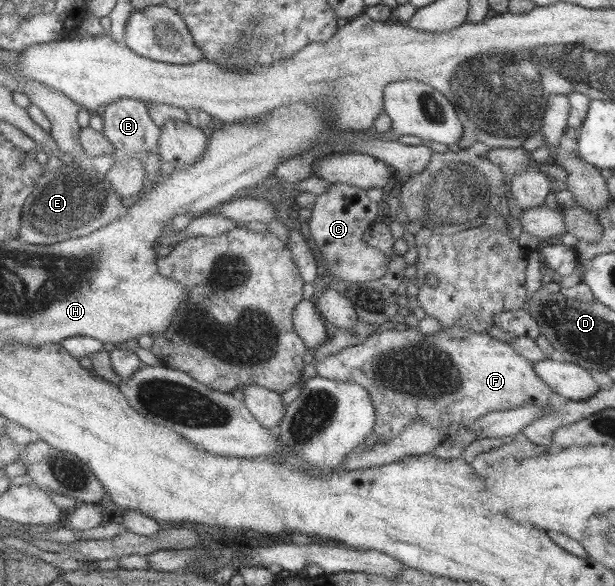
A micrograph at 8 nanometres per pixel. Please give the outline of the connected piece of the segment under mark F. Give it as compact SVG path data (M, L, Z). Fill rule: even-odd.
M412 327L401 331L385 329L357 345L350 345L319 360L314 359L309 371L329 381L355 382L368 392L375 411L373 431L377 434L377 445L393 439L415 419L429 423L443 434L450 423L466 428L475 419L493 411L547 406L549 399L556 394L535 374L533 362L515 352L507 342L461 327L440 328L429 335Z

